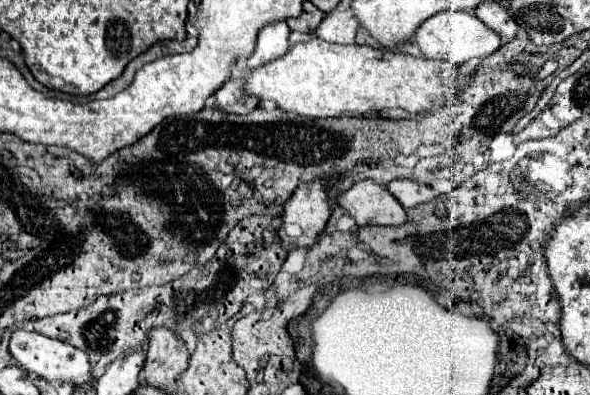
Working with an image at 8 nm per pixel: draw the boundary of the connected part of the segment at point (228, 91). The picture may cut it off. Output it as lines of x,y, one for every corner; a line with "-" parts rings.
230,79
216,91
216,107
224,113
246,115
250,113
258,101
250,99
250,95
242,93
242,79

